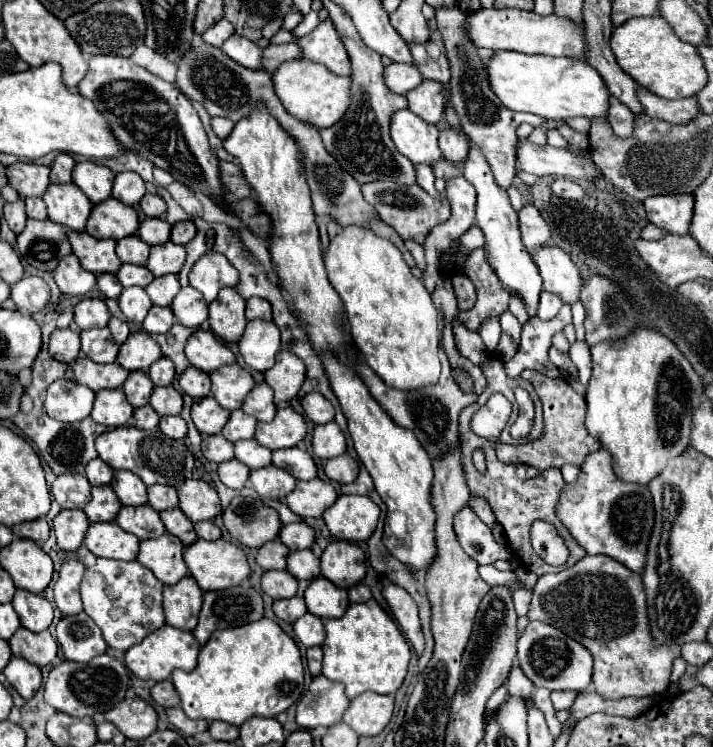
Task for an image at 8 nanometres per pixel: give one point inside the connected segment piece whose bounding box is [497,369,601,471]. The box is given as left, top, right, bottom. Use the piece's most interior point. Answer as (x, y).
(566, 442)

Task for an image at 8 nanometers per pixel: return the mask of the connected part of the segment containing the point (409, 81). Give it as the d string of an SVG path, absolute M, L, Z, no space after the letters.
M391 63L385 67L385 83L393 93L409 93L413 87L417 87L423 79L413 63Z

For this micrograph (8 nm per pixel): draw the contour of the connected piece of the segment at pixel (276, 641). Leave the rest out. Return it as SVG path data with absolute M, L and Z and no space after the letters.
M263 617L259 621L215 631L209 641L199 651L199 663L193 671L173 671L171 677L179 697L181 707L191 719L205 721L225 721L231 725L241 725L249 717L277 717L301 697L303 693L303 661L297 643L271 619Z

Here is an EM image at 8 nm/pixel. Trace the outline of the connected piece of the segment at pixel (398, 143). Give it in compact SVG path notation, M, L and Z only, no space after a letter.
M403 109L393 115L391 137L395 147L411 159L415 165L433 165L441 161L441 149L437 145L437 127L421 121L413 111Z

